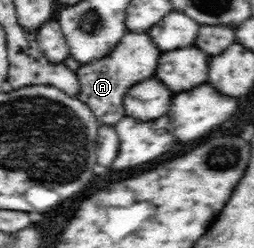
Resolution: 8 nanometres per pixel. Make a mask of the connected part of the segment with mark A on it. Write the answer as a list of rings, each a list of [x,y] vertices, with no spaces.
[[[126,33],[126,37],[122,37],[122,41],[118,43],[118,49],[114,49],[103,59],[88,63],[88,65],[82,64],[76,71],[80,84],[80,93],[76,97],[90,105],[90,109],[94,111],[94,115],[98,117],[100,123],[114,125],[116,121],[120,121],[126,115],[124,107],[122,107],[124,95],[128,93],[128,89],[132,85],[154,75],[158,57],[160,57],[160,53],[158,53],[158,49],[154,49],[154,45],[150,45],[148,33],[142,33],[142,37],[138,37],[138,33]]]

